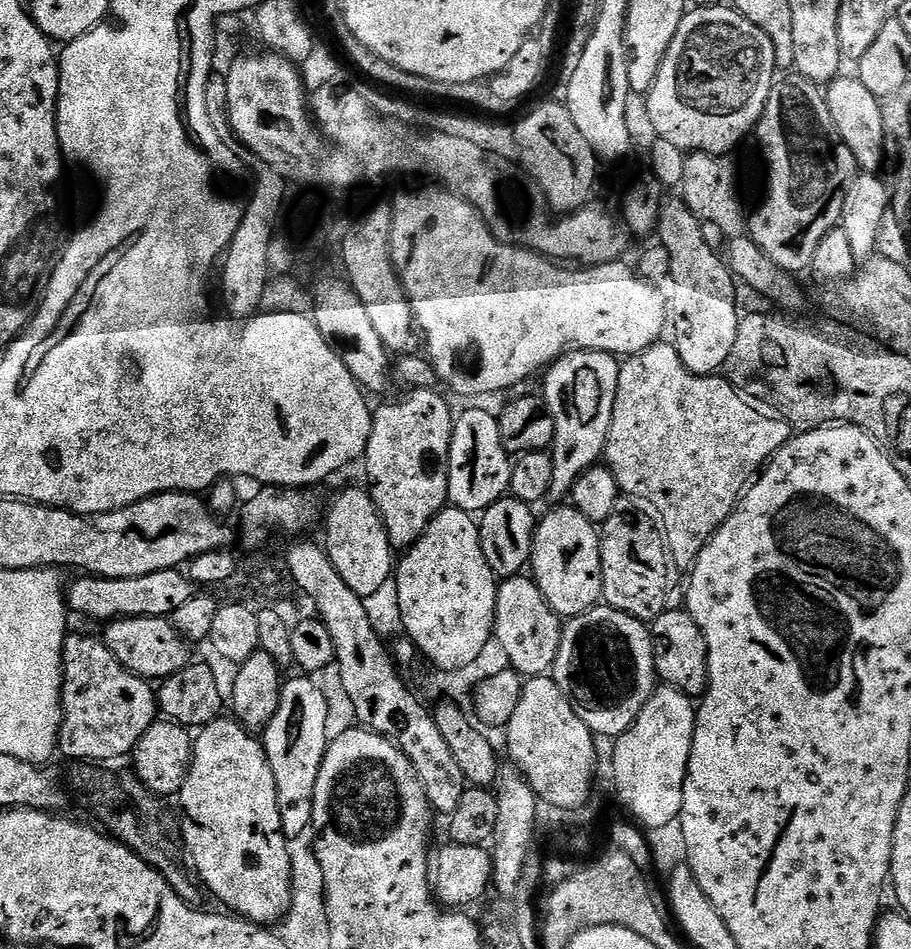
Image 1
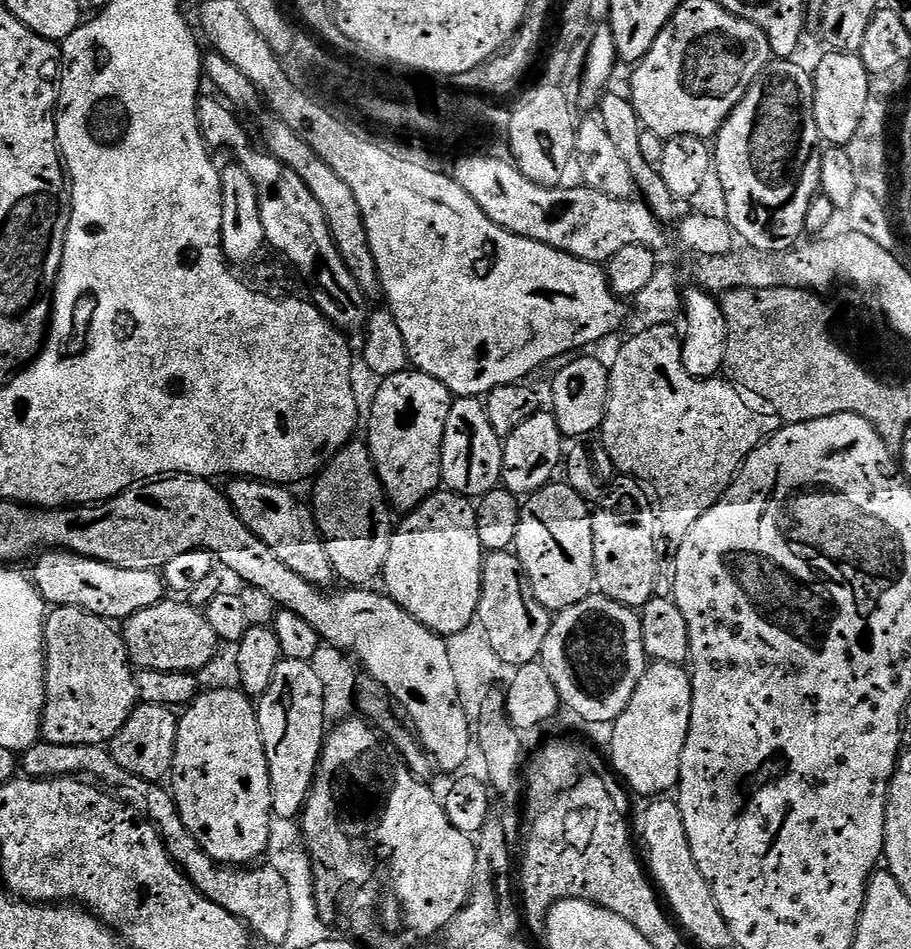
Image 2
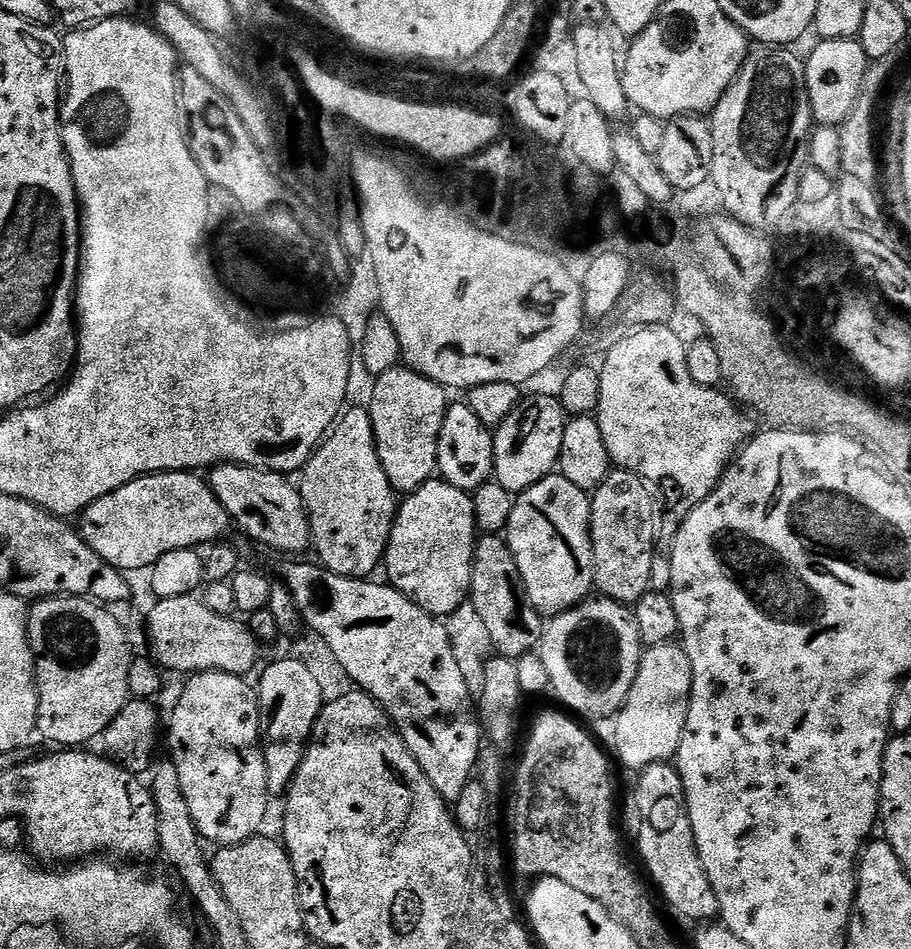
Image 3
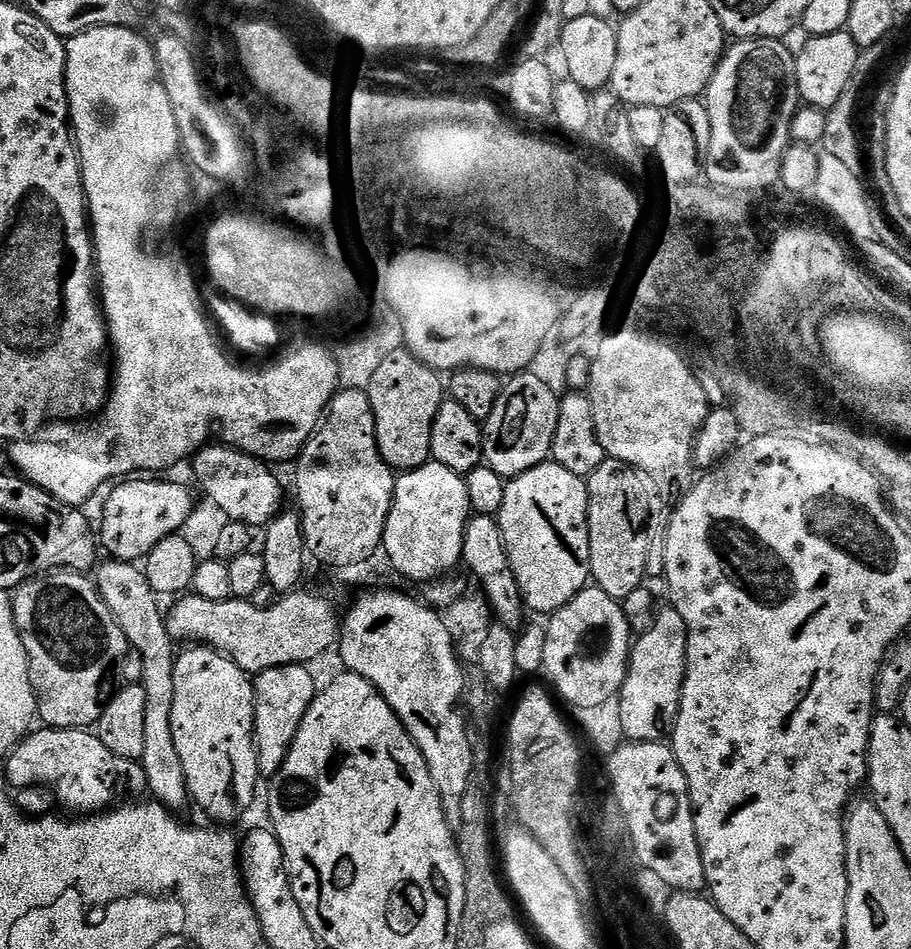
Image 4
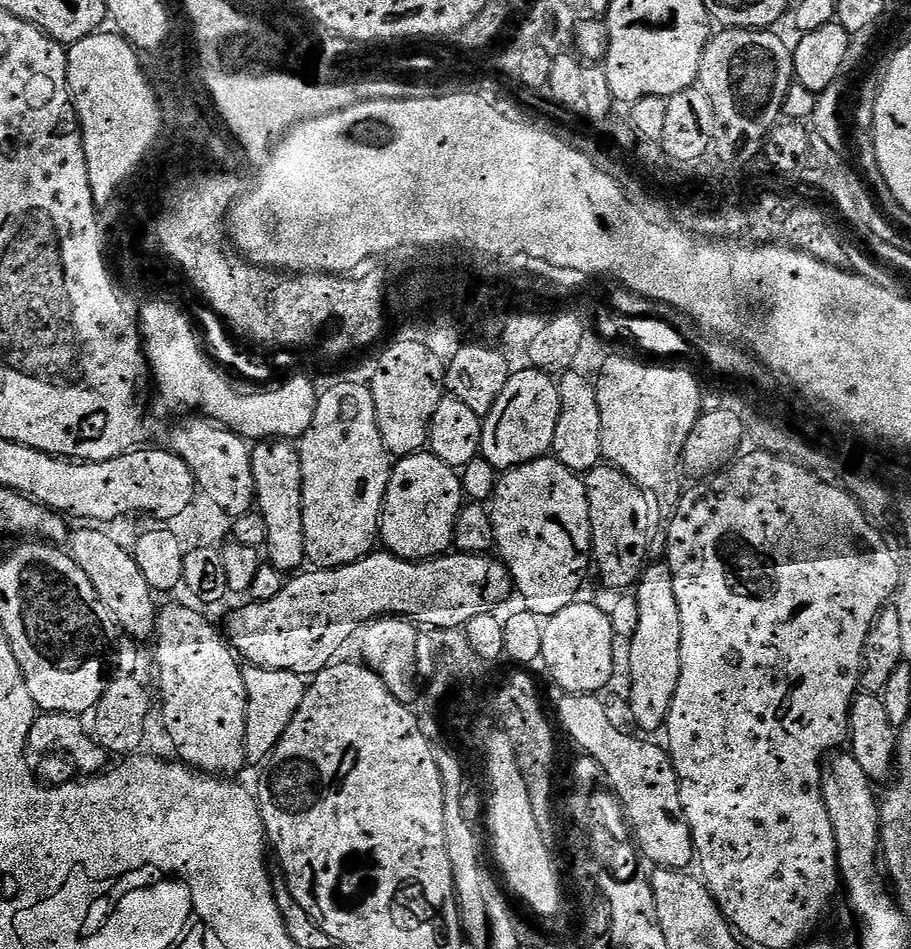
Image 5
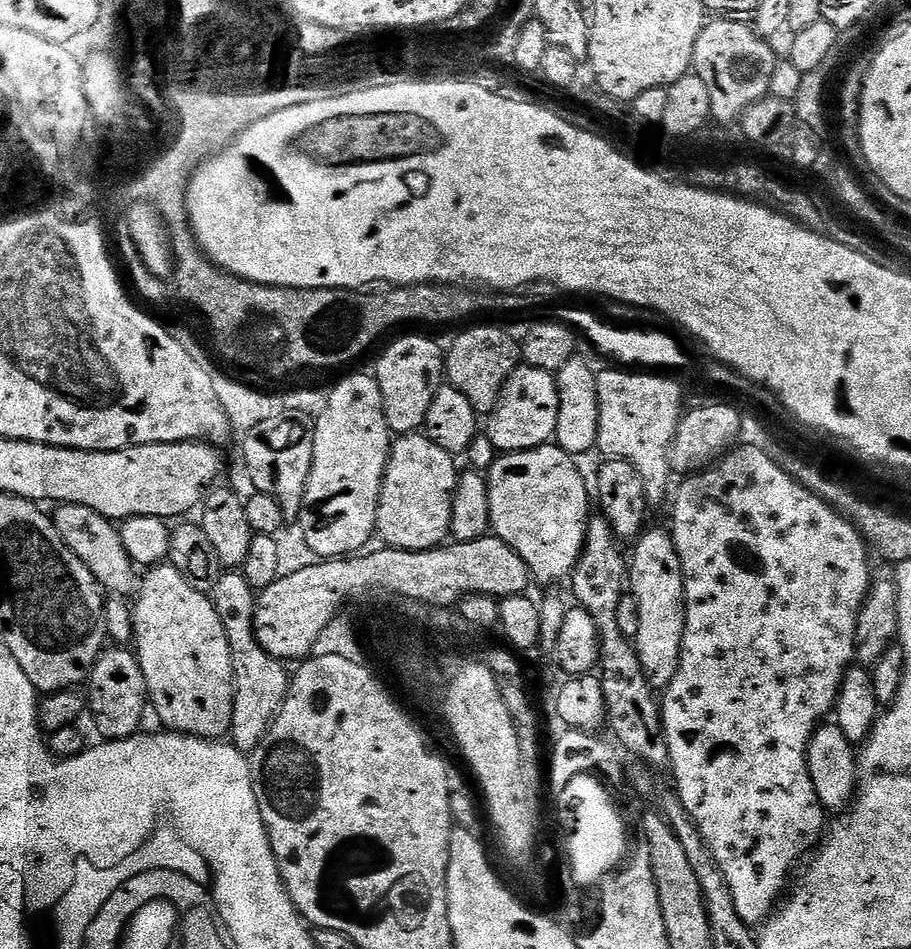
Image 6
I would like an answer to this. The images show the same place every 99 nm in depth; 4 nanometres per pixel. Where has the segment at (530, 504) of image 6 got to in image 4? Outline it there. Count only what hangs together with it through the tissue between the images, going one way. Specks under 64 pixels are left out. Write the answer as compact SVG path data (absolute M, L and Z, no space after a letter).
M545 462L534 466L530 470L526 470L526 474L511 477L511 479L505 483L504 490L505 498L502 500L498 519L500 529L502 530L504 545L510 558L510 566L516 575L516 581L520 587L521 594L524 596L525 605L527 605L531 611L533 608L534 611L545 612L545 614L556 612L562 606L570 603L583 588L589 587L590 577L592 575L592 567L590 566L590 530L588 529L588 492L585 477L570 474L570 470L558 466L555 462Z

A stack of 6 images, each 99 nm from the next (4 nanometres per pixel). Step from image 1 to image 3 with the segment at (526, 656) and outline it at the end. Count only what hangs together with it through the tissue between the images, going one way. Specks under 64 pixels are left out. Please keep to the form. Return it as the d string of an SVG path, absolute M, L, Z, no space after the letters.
M484 534L477 539L472 555L470 604L478 610L478 618L482 618L492 639L491 647L499 655L519 658L539 645L545 621L528 600L522 574L518 574L518 566L503 535Z

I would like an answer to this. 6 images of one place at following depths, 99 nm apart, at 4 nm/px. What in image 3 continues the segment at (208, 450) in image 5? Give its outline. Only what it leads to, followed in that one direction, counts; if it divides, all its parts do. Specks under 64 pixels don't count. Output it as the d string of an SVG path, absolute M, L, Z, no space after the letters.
M217 464L206 476L212 493L222 502L222 506L228 512L229 521L236 524L252 540L273 548L276 552L304 552L309 551L312 531L308 521L308 511L304 505L304 499L300 496L300 489L292 484L283 472L270 472L266 468L251 468L245 464Z

